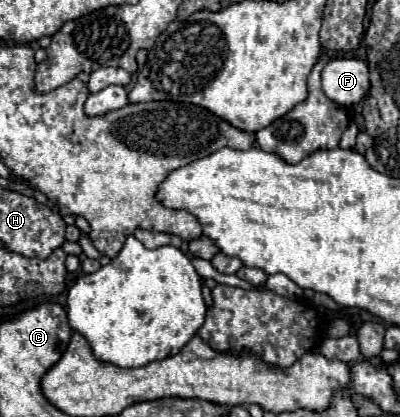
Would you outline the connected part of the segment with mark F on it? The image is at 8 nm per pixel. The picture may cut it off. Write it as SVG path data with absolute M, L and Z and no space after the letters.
M355 58L329 60L321 72L321 78L325 96L341 106L357 104L369 92L367 64Z

